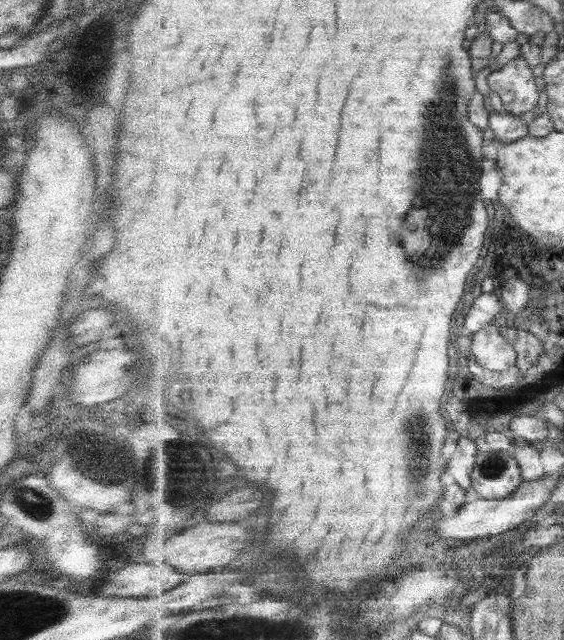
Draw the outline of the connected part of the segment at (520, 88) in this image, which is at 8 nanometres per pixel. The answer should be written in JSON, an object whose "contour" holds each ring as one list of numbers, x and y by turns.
{"contour":[[521,56,502,70,491,73,488,80,491,90,501,96,504,108,521,118,539,104,541,89,536,78,539,73]]}

